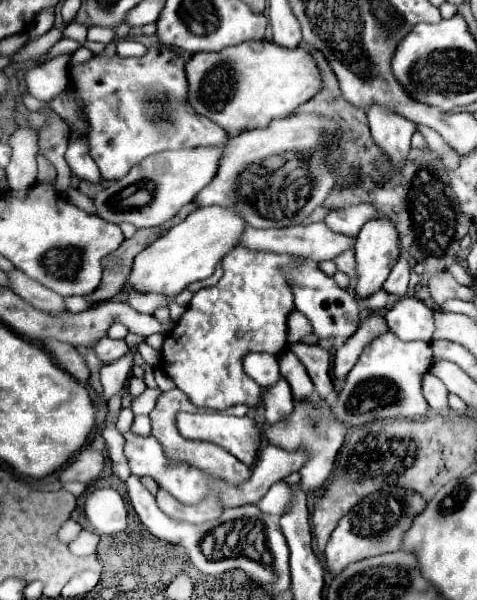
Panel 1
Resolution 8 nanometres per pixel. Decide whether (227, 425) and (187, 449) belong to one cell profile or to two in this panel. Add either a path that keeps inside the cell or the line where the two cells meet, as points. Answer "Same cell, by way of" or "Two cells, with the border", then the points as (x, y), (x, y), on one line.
Two cells, with the border (175, 425), (184, 438), (213, 442), (225, 448), (230, 454), (233, 454)

